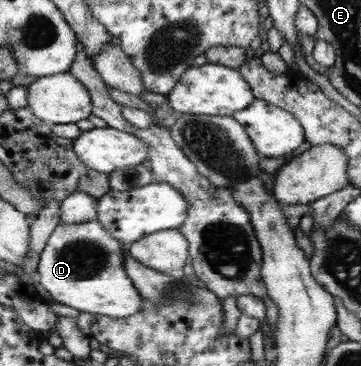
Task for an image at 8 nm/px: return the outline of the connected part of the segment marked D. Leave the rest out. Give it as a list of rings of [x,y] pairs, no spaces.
[[[96,218],[73,226],[60,222],[51,233],[40,254],[36,270],[41,277],[39,282],[58,303],[70,306],[80,312],[91,312],[113,318],[127,318],[136,315],[144,307],[144,301],[126,273],[124,254],[122,253],[126,252],[126,249],[126,245],[117,240]]]

